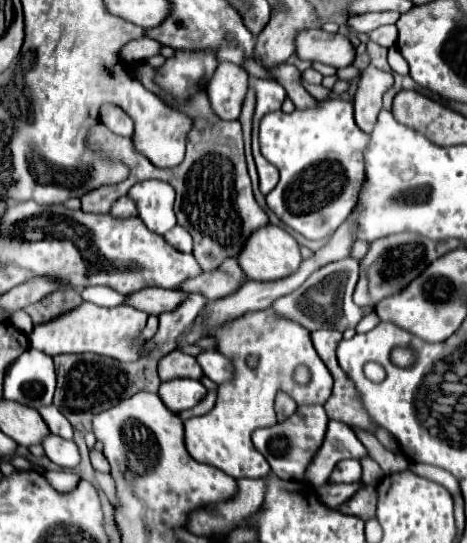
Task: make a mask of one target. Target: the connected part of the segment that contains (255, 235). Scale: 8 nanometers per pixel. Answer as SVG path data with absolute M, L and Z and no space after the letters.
M266 224L266 226L254 230L248 236L246 244L242 246L242 252L238 254L238 264L240 264L242 272L250 280L258 280L258 282L286 278L288 274L294 274L294 270L298 270L300 262L302 262L302 256L298 250L298 242L284 228L278 228L272 224Z

